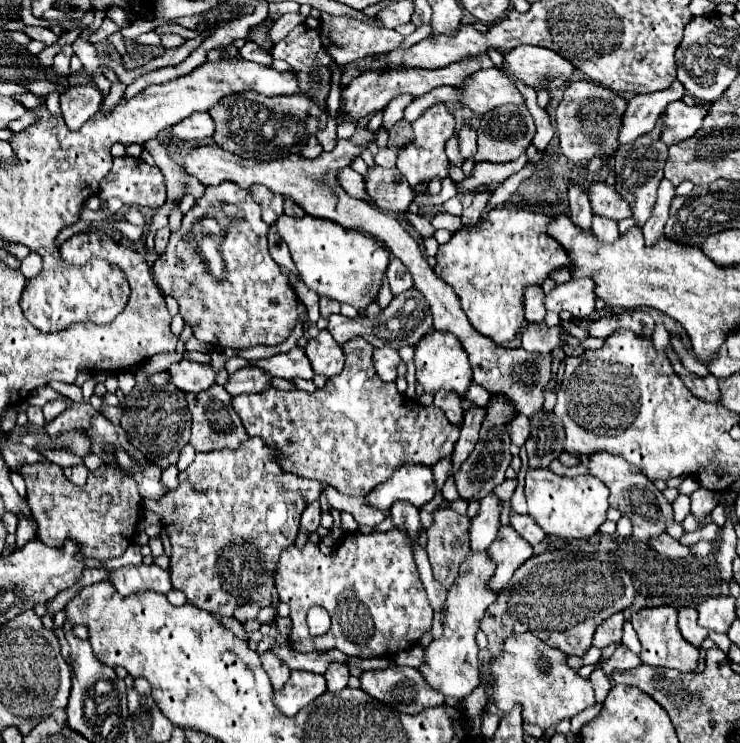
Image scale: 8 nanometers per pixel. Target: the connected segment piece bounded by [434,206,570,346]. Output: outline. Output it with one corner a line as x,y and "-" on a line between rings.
494,208
488,212
484,222
478,222
474,228
462,228
458,230
450,242
442,244
436,254
436,276
442,278
446,284
454,288
462,302
462,310
468,316
474,330
478,330
482,336
490,338
494,344
502,346
506,342
512,342
520,328
524,326
524,312
522,312
522,294
526,288
542,282
550,276
556,268
568,268
570,256
566,256
566,248
558,244
548,234
550,218
546,214
530,212
524,208

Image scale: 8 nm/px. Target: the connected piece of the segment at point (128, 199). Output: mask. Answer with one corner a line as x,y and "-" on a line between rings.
130,156
114,158
114,164
112,164
108,176
100,184
100,198
108,200
114,196
120,198
124,202
124,206
128,206
128,208
138,208
138,210
140,208
158,208
166,202
164,176
158,166
150,166
140,158
130,158

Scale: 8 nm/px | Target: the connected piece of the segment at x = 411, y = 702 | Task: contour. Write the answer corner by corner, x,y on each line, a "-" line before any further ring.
392,664
386,670
368,670
360,676
360,688
364,692
368,692
372,698
388,704
390,708
396,708
396,712
404,712
404,714
418,714
430,706
442,706
444,704
444,696
440,696
440,692
434,692
428,684
426,678
422,676
422,672
418,672
416,668
410,666
396,666

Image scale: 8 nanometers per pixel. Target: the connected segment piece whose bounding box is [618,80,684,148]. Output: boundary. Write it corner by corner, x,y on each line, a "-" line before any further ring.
674,80
668,90
634,96
628,102
626,112
622,114
622,128
618,132
618,148
632,144
642,134
648,134
656,126
656,120
666,108
666,104
674,100
682,100
682,96
684,96
684,88
678,80

